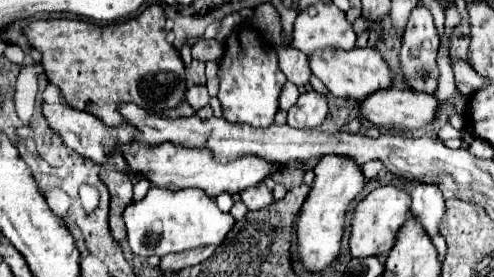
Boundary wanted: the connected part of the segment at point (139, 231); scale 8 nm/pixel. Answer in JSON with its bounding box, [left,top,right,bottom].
[123,186,235,258]

